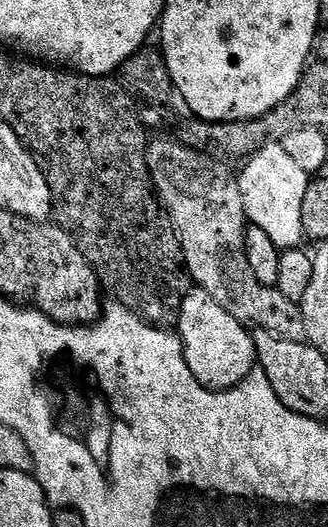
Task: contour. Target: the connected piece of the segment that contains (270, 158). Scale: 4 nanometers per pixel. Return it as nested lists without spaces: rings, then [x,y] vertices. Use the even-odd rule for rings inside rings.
[[[280,143],[260,149],[245,160],[243,167],[246,168],[240,171],[238,184],[244,197],[247,220],[253,226],[264,229],[264,233],[272,237],[279,249],[287,245],[301,244],[306,233],[306,226],[302,220],[304,193],[308,193],[311,172],[300,169],[300,165],[296,165],[296,161],[292,161],[292,157],[284,153]]]

